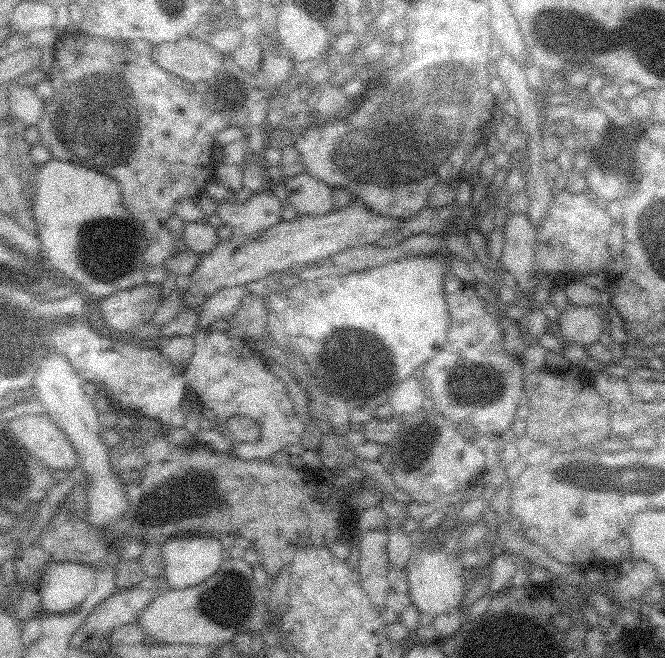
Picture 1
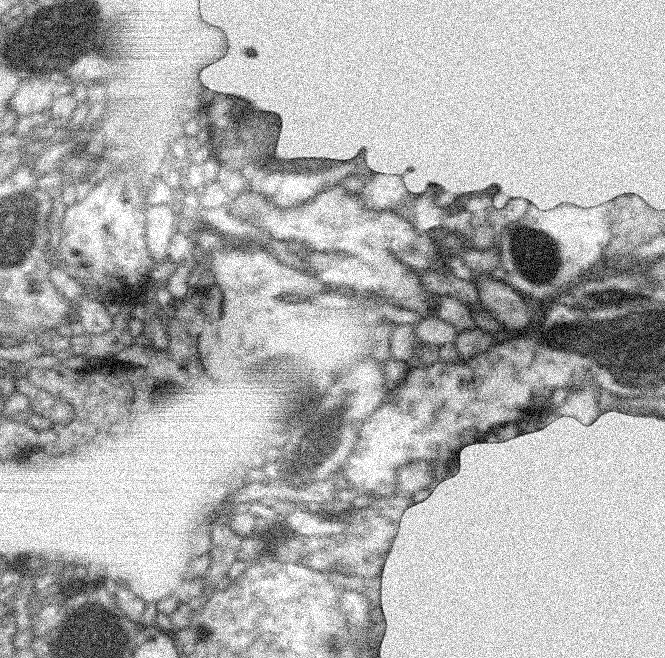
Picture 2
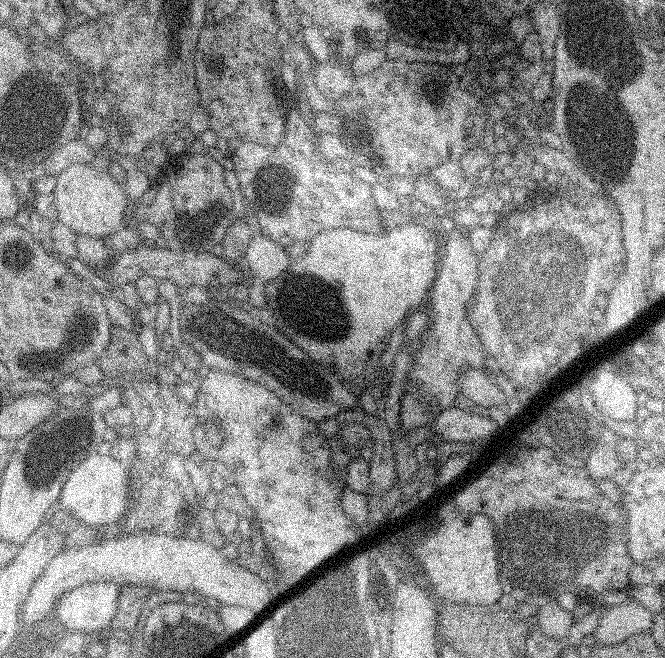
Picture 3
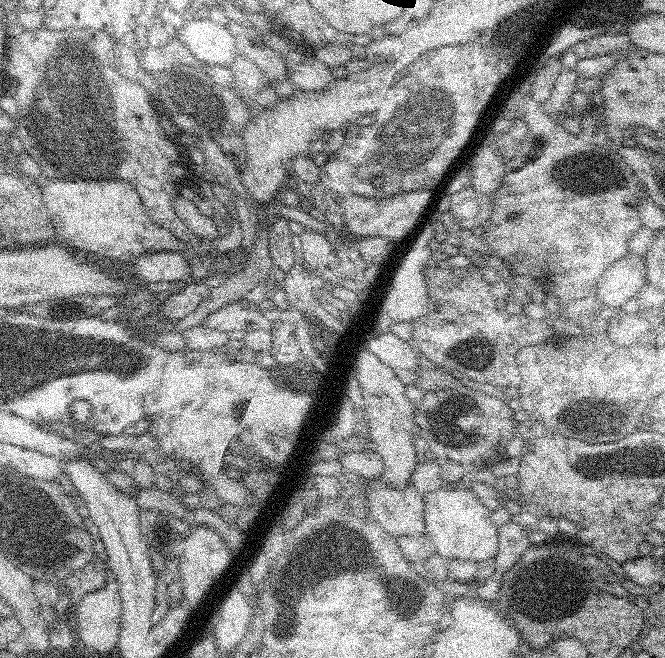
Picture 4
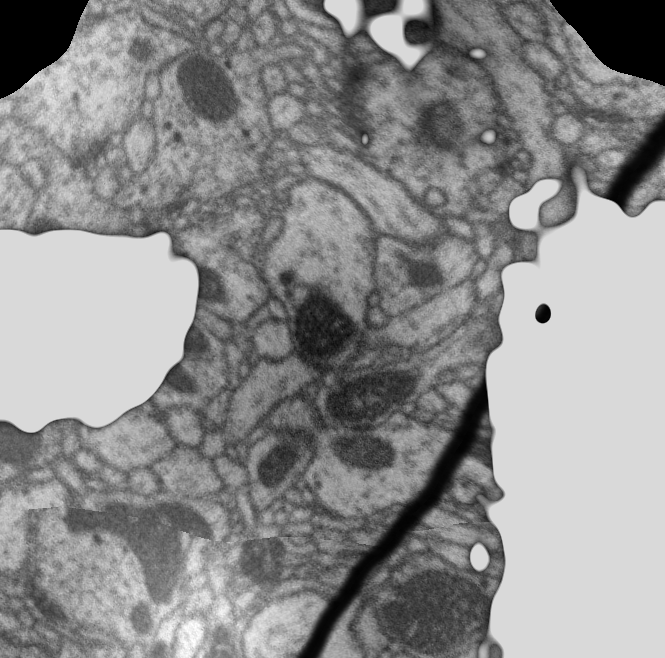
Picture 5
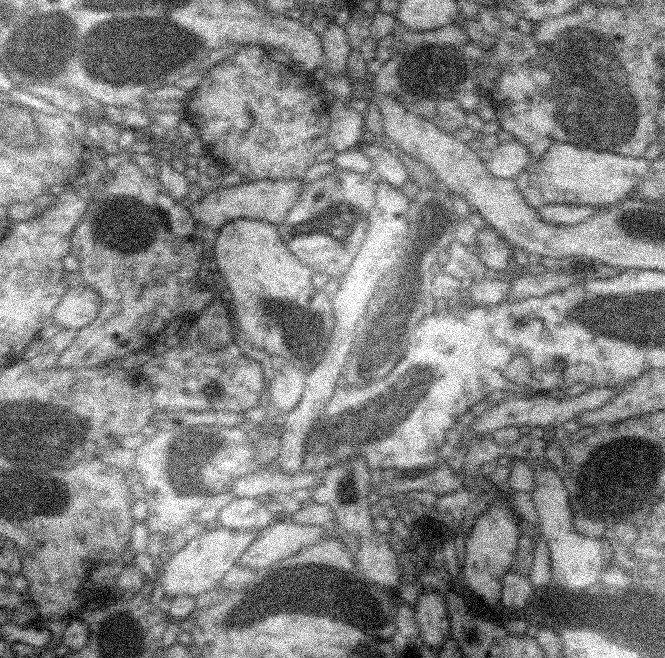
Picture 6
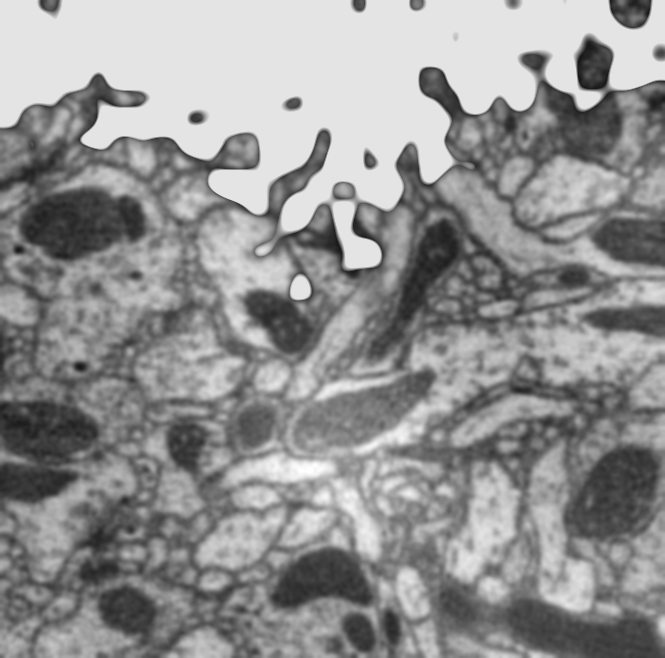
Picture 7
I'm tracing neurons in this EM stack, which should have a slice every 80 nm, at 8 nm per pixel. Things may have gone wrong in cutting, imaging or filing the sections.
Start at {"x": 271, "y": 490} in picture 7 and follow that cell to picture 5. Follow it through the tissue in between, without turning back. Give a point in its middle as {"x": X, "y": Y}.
{"x": 183, "y": 426}

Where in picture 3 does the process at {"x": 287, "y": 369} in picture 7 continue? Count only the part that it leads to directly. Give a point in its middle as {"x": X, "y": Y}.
{"x": 267, "y": 257}

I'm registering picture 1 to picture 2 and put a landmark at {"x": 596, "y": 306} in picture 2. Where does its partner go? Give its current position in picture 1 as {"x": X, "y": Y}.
{"x": 46, "y": 289}

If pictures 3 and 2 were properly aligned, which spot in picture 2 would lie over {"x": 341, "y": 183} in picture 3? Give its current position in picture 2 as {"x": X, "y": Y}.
{"x": 177, "y": 323}

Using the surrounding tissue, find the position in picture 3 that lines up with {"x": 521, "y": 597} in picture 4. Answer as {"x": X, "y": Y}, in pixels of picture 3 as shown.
{"x": 25, "y": 146}

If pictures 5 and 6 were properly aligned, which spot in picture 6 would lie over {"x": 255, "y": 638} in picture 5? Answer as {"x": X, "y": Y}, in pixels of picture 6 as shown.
{"x": 479, "y": 589}

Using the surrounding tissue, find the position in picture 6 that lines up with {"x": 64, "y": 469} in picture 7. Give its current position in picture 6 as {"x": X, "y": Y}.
{"x": 50, "y": 479}

